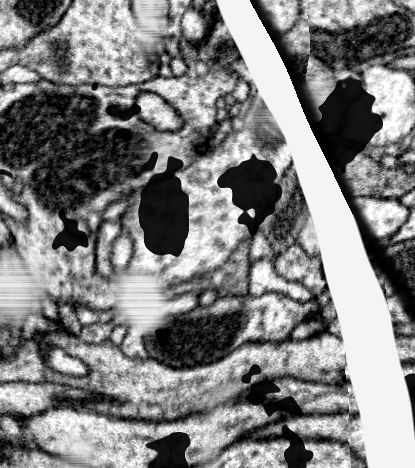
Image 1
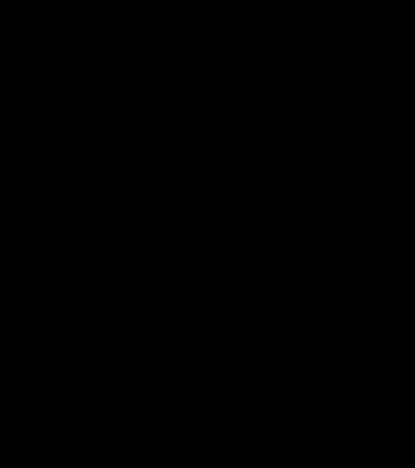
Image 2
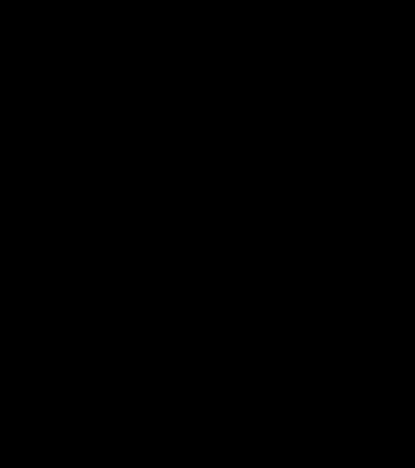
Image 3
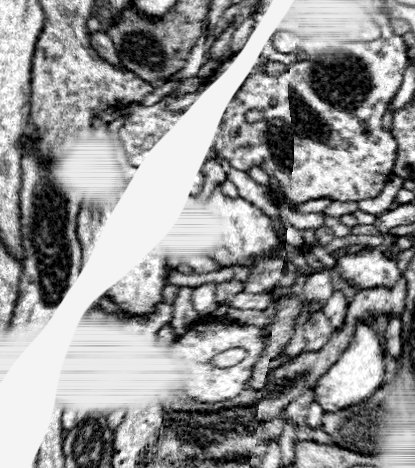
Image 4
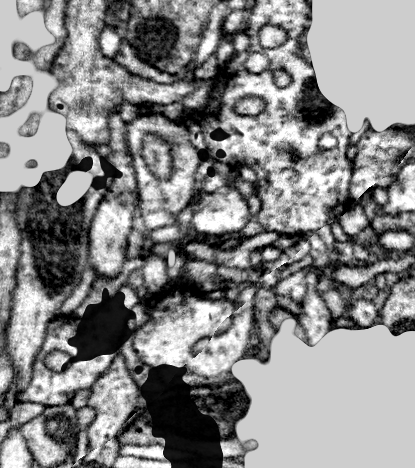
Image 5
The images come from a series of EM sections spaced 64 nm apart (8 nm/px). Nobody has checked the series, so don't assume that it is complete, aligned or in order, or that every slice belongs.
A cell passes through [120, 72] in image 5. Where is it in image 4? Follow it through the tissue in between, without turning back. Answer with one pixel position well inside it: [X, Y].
[72, 79]

